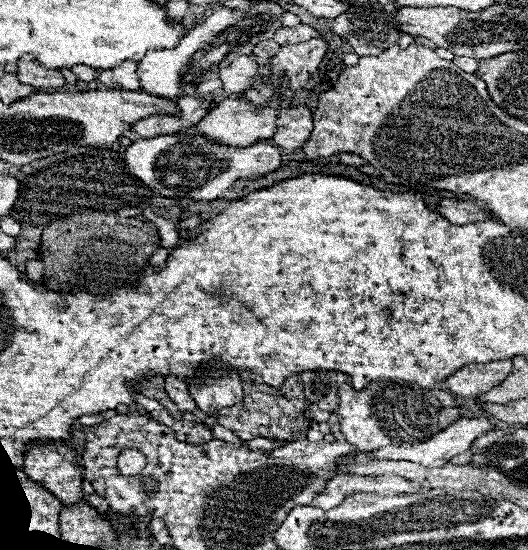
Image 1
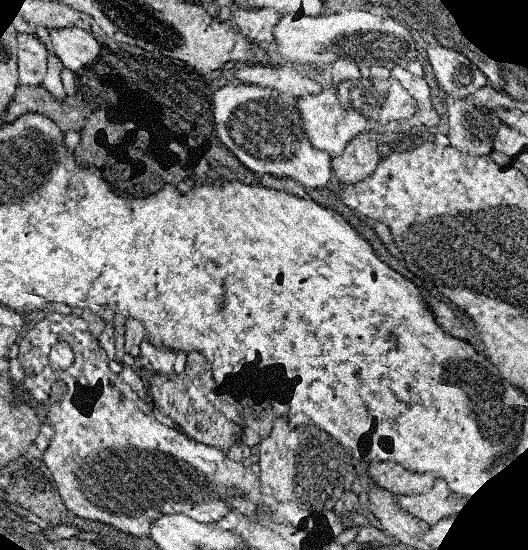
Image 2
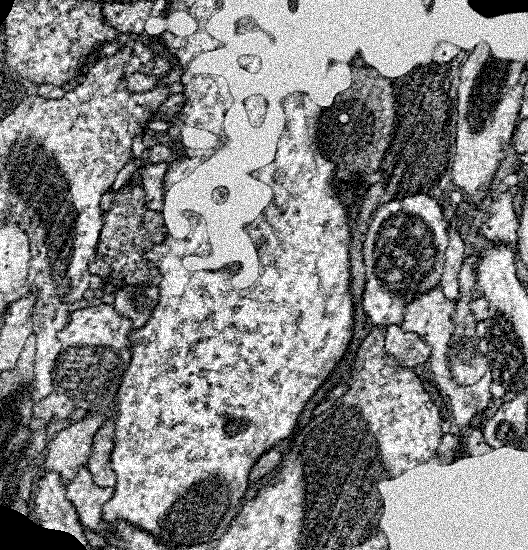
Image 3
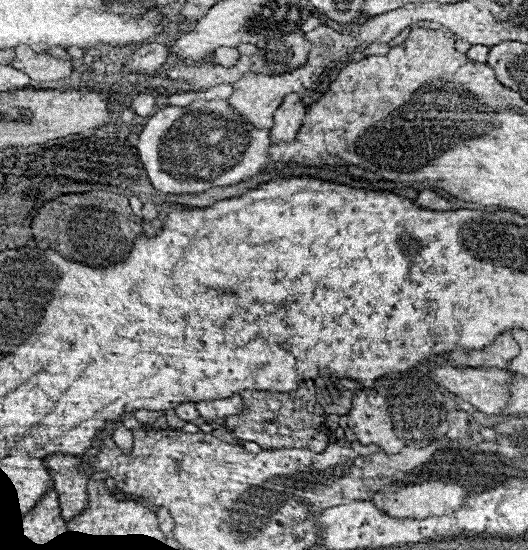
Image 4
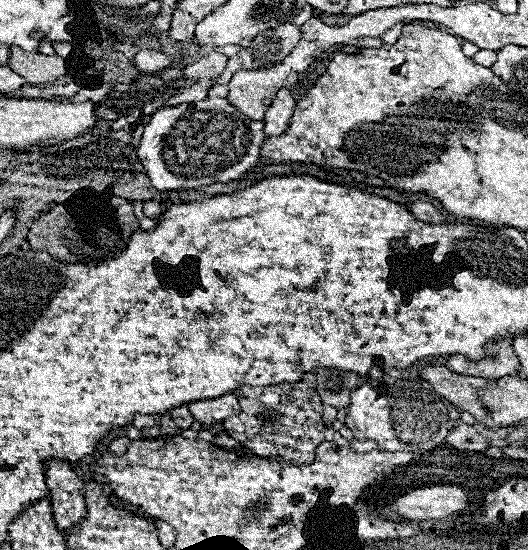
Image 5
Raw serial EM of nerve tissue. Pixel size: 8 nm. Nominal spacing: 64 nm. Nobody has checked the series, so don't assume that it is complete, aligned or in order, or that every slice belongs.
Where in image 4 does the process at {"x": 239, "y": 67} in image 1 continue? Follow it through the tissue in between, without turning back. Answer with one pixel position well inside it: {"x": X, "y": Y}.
{"x": 225, "y": 58}

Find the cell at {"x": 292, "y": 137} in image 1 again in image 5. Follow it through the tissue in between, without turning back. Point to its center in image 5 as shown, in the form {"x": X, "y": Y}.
{"x": 278, "y": 116}

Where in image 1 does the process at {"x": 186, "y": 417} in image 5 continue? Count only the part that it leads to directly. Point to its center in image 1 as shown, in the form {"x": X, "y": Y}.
{"x": 179, "y": 391}

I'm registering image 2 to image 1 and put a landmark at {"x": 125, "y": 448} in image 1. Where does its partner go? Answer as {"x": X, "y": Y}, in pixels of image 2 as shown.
{"x": 64, "y": 345}

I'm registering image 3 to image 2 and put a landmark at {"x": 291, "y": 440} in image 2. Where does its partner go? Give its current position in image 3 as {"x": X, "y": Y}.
{"x": 115, "y": 335}

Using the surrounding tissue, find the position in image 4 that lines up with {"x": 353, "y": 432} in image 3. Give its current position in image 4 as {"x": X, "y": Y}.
{"x": 385, "y": 137}

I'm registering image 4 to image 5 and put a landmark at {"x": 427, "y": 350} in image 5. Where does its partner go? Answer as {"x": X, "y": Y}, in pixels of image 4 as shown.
{"x": 426, "y": 343}

